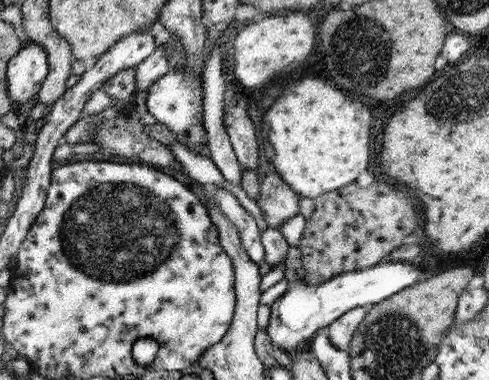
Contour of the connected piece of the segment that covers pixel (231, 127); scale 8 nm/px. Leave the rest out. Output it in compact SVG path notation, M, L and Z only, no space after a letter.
M235 103L224 107L223 122L227 135L229 135L229 141L233 146L233 151L242 168L257 173L259 160L257 136L255 136L253 121L249 118L245 106Z

